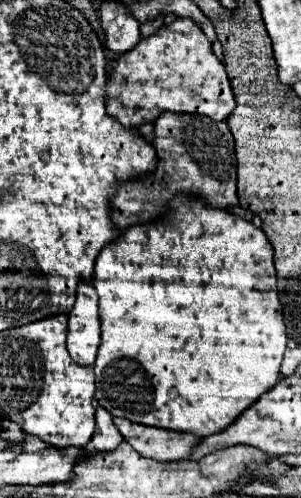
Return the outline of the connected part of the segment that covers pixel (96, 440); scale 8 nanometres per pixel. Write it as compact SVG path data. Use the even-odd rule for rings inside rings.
M96 406L96 430L92 440L88 442L88 448L96 452L110 452L120 442L122 442L122 434L118 434L118 428L114 426L110 412L102 410L102 406Z

